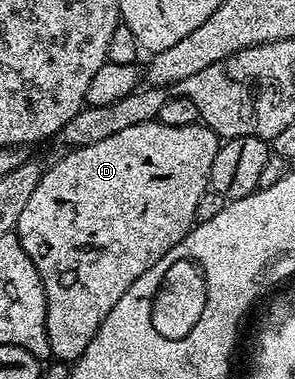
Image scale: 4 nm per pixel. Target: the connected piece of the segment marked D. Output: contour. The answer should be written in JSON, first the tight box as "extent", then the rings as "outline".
{"extent":[16,120,220,362],"outline":[[[149,120],[140,126],[128,126],[128,130],[120,130],[120,134],[112,134],[112,138],[104,138],[104,142],[96,142],[92,146],[70,150],[62,161],[56,162],[55,165],[43,171],[36,190],[32,190],[32,198],[28,198],[28,202],[20,214],[16,235],[24,254],[28,254],[28,258],[32,258],[32,266],[36,266],[36,270],[40,274],[40,282],[44,286],[48,346],[50,356],[55,361],[73,362],[82,357],[88,342],[92,342],[96,330],[102,325],[104,318],[108,318],[112,306],[116,306],[116,302],[120,302],[120,298],[124,298],[128,286],[132,286],[132,282],[136,282],[136,278],[140,278],[140,274],[144,274],[144,270],[156,266],[156,262],[160,262],[160,258],[164,258],[164,254],[168,254],[168,250],[172,250],[172,246],[176,246],[188,235],[196,223],[194,218],[196,205],[210,188],[210,171],[212,162],[216,162],[219,147],[220,137],[201,122],[188,126],[164,126],[157,120]]]}

